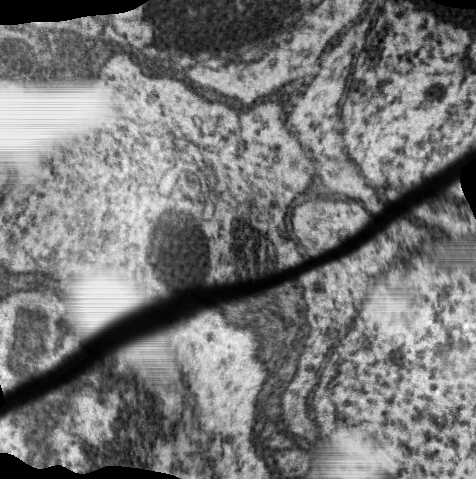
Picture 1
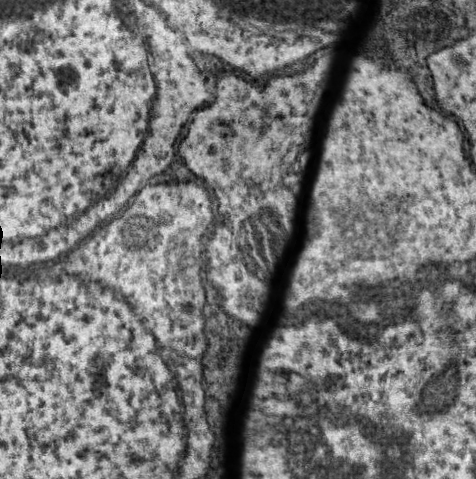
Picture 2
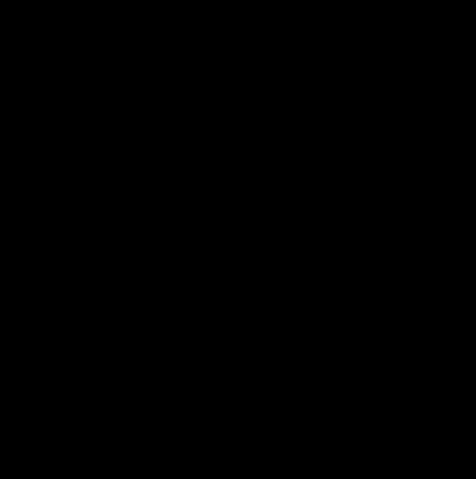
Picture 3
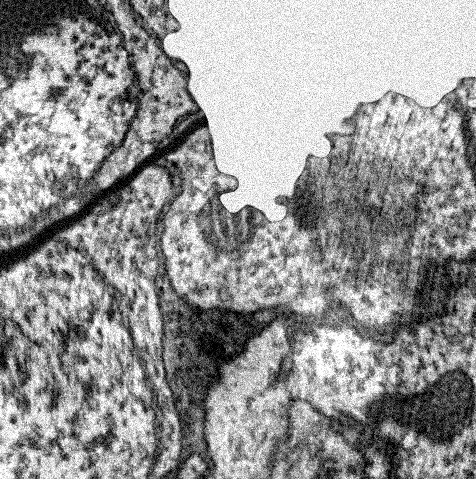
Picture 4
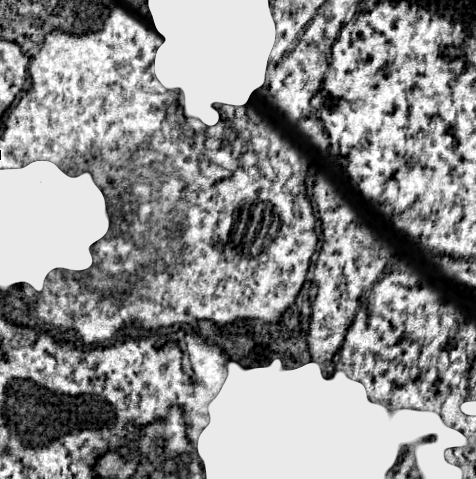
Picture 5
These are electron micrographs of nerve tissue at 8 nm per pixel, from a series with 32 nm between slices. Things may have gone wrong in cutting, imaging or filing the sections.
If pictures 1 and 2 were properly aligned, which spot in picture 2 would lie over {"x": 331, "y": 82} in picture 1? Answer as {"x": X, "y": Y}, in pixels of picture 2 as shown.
{"x": 169, "y": 62}

